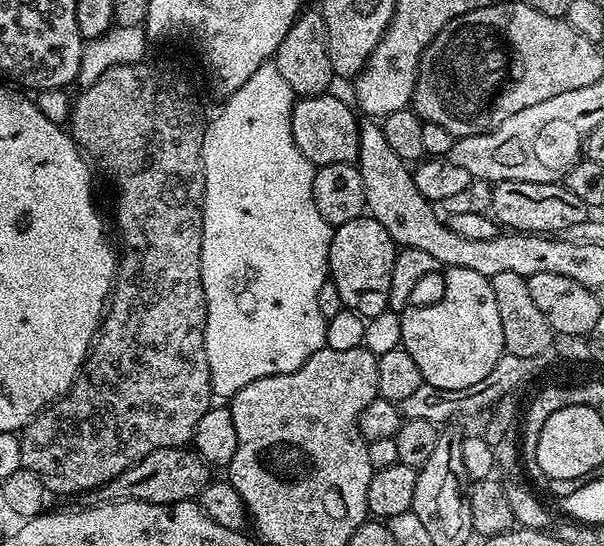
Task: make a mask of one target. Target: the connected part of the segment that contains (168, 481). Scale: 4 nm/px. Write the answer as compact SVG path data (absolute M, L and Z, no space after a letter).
M182 446L158 448L150 452L150 456L138 460L133 466L126 468L126 472L122 472L114 480L100 487L98 494L104 500L127 500L172 506L176 502L199 499L202 488L206 488L213 478L213 471L195 449Z

